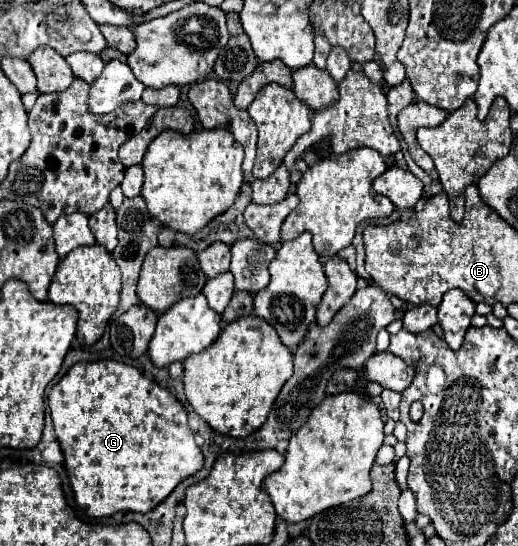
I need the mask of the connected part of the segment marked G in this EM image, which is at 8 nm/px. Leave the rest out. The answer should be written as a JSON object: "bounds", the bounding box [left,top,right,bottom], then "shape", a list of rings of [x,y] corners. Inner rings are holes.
{"bounds":[47,360,203,518],"shape":[[[99,360],[99,362],[79,362],[75,364],[51,390],[47,396],[47,404],[51,408],[51,418],[53,418],[53,426],[55,426],[55,434],[57,440],[61,444],[63,456],[65,456],[65,470],[71,482],[71,490],[75,496],[75,504],[79,508],[83,508],[87,512],[87,516],[93,518],[101,518],[101,516],[111,516],[115,512],[147,512],[151,510],[155,504],[159,504],[163,498],[167,498],[171,494],[171,490],[187,476],[195,474],[197,470],[203,468],[203,452],[195,442],[195,432],[189,428],[187,424],[187,410],[181,406],[181,402],[171,396],[171,392],[167,392],[165,388],[161,388],[157,382],[145,378],[137,368],[123,364],[123,362],[115,362],[115,360]]]}

